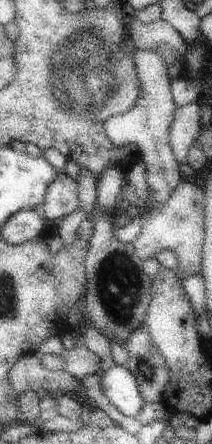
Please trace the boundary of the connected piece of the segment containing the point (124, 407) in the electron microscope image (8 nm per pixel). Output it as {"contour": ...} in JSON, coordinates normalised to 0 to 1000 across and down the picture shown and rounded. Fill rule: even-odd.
{"contour":[[[542,822],[476,845],[500,899],[585,935],[646,939],[693,903],[623,833],[599,822]]]}

